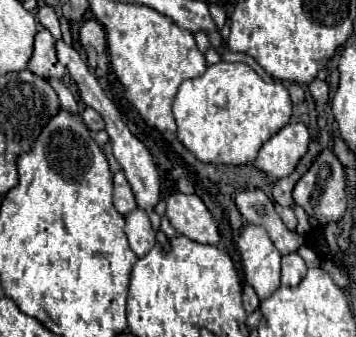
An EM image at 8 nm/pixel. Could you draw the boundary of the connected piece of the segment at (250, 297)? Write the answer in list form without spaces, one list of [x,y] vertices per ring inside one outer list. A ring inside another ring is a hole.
[[[245,285],[245,287],[243,287],[243,307],[245,307],[247,315],[251,315],[253,311],[257,311],[257,307],[259,307],[259,297],[257,297],[257,293],[253,291],[251,285]]]

